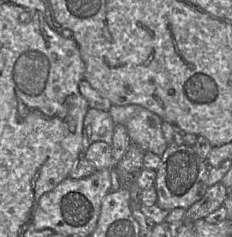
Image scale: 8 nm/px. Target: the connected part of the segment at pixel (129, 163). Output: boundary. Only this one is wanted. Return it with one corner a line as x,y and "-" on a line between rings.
131,143
122,159
116,164
115,171
122,188
130,192
131,203
142,206
140,194
142,190
136,185
136,180
144,169
145,151

